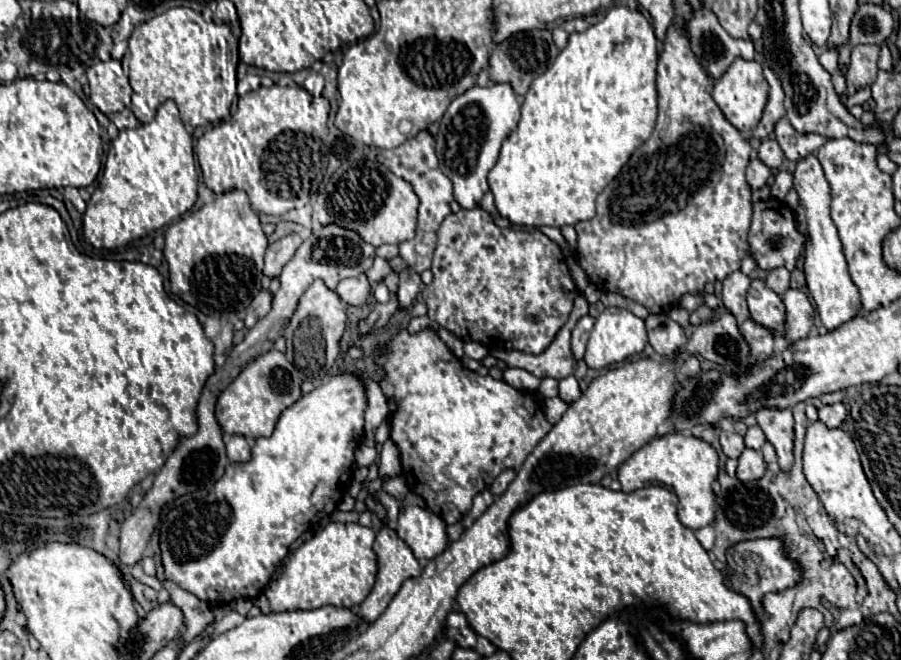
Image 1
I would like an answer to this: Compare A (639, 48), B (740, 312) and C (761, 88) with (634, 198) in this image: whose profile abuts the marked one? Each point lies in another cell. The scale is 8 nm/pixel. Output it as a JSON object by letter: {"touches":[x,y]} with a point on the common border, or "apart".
{"A":{"touches":[638,147]},"B":{"touches":[729,274]},"C":{"touches":[722,112]}}

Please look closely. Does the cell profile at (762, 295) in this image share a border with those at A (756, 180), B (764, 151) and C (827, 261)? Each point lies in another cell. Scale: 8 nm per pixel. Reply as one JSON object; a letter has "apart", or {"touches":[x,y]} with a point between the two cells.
{"A":"apart","B":"apart","C":"apart"}

